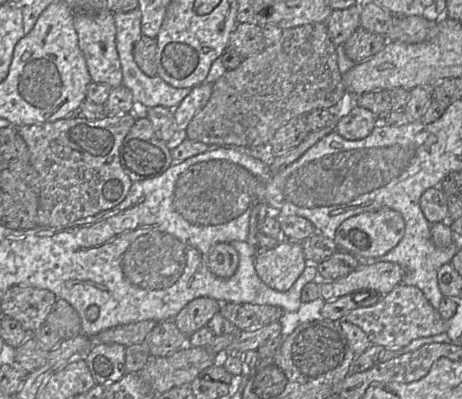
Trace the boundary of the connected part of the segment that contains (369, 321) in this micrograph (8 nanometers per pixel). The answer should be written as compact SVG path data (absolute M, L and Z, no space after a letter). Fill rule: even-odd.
M402 283L374 305L349 311L343 320L361 328L371 344L384 347L402 347L415 339L446 332L446 320L429 303L423 292L415 286Z

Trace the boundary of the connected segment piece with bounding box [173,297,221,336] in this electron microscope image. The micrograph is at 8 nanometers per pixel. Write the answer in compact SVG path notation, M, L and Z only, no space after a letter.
M199 297L189 302L174 317L177 328L189 336L207 326L210 319L219 312L221 303L209 297Z

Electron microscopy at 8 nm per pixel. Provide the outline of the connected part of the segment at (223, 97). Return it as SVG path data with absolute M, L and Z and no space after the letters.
M310 23L284 29L280 39L258 54L245 57L234 69L226 70L214 83L207 103L194 115L185 130L185 137L214 147L256 147L269 143L286 122L305 116L316 109L336 105L346 93L338 67L336 45L329 37L325 23Z

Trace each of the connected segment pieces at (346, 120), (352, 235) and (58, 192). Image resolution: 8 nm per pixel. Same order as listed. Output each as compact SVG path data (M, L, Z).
M356 105L347 115L339 119L335 131L347 140L359 140L368 136L378 123L377 115Z
M381 208L362 212L344 220L335 232L334 242L337 250L351 253L359 259L374 259L393 249L404 236L404 232L403 216L391 208Z
M109 114L101 119L66 117L54 122L16 127L27 145L30 160L39 174L39 227L63 227L79 219L97 214L121 203L133 181L124 172L120 162L122 142L135 119L130 114Z

